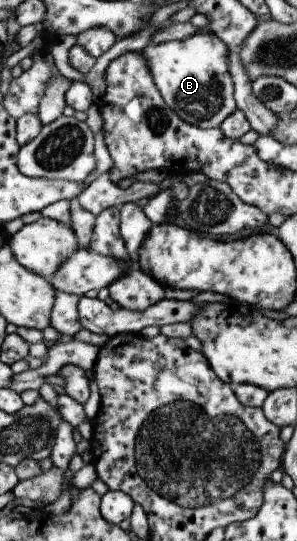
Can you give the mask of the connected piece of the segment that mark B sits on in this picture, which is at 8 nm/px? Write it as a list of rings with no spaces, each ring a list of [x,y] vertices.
[[[199,28],[182,40],[147,44],[140,49],[152,82],[167,108],[180,120],[198,128],[217,128],[236,108],[228,70],[228,47],[209,29]]]

